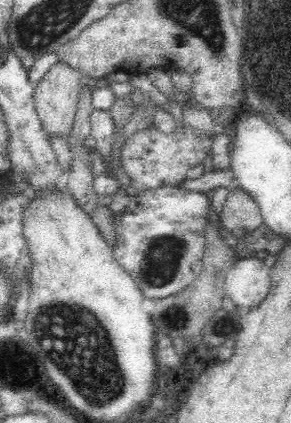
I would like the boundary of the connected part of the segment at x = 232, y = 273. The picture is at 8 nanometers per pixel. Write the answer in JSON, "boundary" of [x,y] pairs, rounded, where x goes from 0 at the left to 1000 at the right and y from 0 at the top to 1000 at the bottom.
{"boundary":[[[832,605],[777,643],[773,697],[842,728],[876,728],[921,697],[935,674],[931,638],[883,608]]]}

